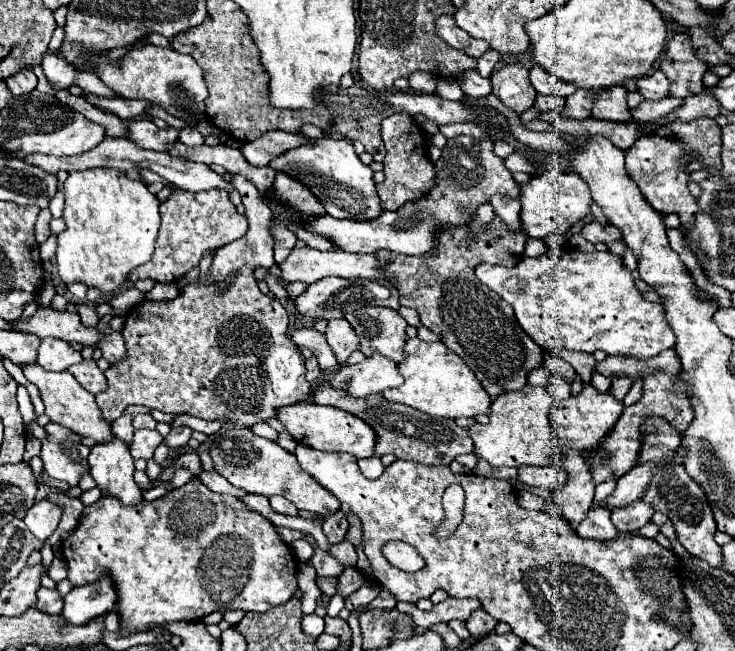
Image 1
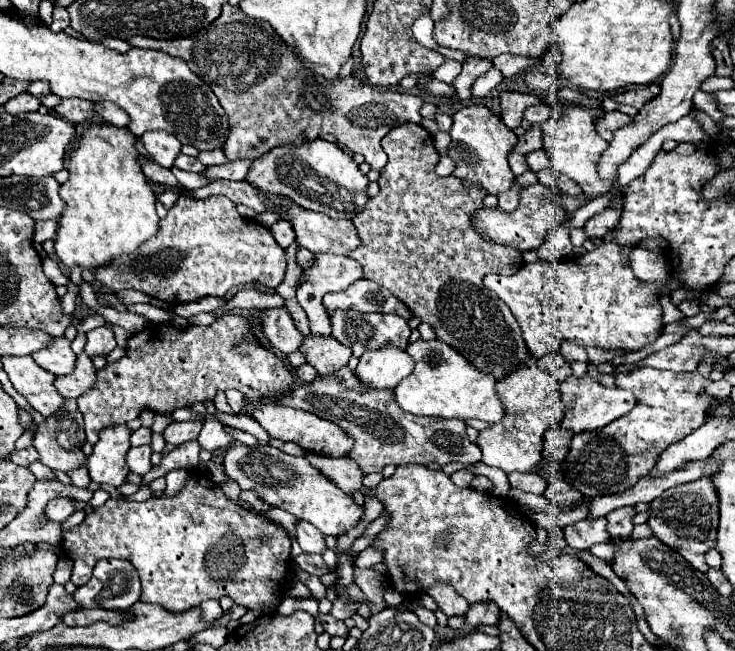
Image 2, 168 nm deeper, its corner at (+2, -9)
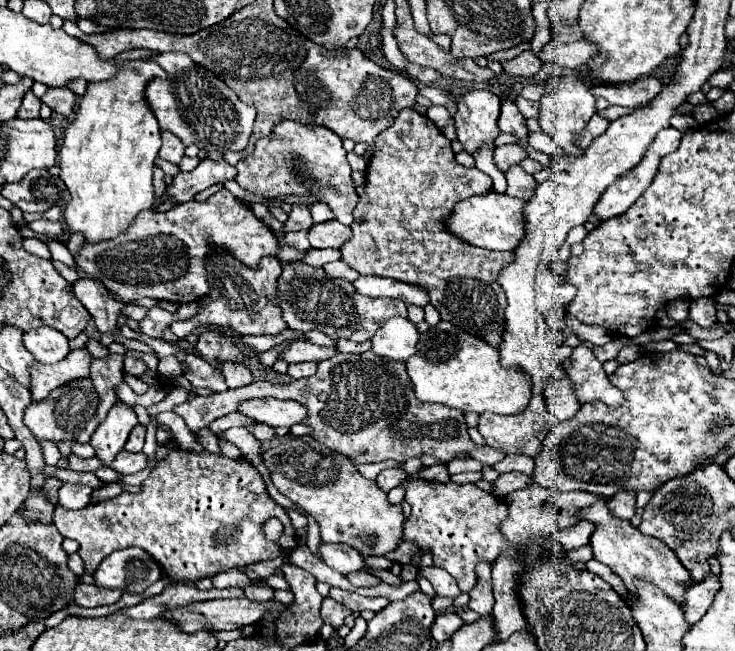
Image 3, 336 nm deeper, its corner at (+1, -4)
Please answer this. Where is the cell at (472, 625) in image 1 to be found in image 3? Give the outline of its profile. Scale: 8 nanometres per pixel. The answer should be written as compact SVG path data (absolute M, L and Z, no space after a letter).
M479 564L477 566L477 586L469 594L469 608L475 610L479 616L489 616L493 612L493 582L491 582L491 566L489 564Z

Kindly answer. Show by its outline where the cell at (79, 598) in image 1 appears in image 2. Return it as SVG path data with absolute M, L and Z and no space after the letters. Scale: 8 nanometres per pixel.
M102 559L96 563L92 579L76 589L74 599L84 609L128 609L140 599L140 589L140 577L130 561Z

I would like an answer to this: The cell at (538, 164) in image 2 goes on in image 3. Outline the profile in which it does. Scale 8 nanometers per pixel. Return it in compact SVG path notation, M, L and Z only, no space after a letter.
M535 132L529 136L529 146L533 146L535 150L539 152L545 152L549 156L555 156L557 154L557 144L553 144L553 140L549 140L549 136L545 136L545 132Z

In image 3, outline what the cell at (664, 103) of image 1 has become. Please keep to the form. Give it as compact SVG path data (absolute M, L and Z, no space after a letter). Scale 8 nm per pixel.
M595 114L595 116L591 118L591 122L585 126L585 132L581 132L581 140L579 140L581 148L587 148L593 138L601 136L601 134L607 130L607 126L609 126L609 120L603 118L603 116L599 116L599 114Z

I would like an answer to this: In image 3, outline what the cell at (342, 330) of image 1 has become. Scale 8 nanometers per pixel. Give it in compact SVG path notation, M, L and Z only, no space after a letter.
M297 340L293 342L281 358L285 358L289 364L293 362L321 362L337 354L337 346L317 346L307 340Z

